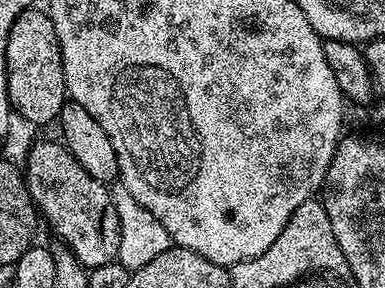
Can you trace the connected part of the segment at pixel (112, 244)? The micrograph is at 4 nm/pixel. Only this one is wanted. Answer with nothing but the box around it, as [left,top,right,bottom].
[24,140,120,270]

